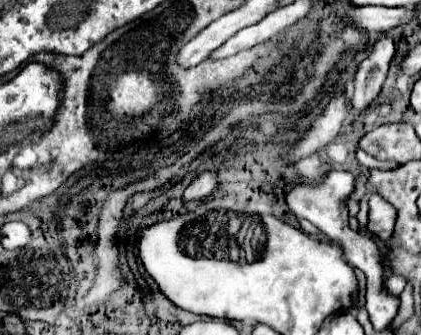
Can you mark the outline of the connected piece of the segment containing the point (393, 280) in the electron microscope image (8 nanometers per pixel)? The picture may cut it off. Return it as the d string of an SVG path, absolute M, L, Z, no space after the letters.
M391 275L391 277L385 277L385 291L389 295L393 295L395 299L399 299L399 293L405 289L405 279L403 277L397 277L397 275Z

